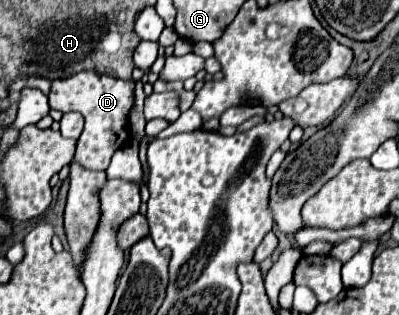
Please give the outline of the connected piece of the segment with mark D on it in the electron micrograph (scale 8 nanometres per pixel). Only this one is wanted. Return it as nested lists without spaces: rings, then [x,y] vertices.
[[[81,71],[67,79],[55,79],[49,93],[51,109],[61,113],[79,111],[85,117],[85,129],[77,141],[77,151],[73,161],[83,167],[109,167],[111,155],[131,137],[131,131],[125,123],[125,115],[133,105],[133,83],[113,79],[107,75],[97,75],[93,71]]]

